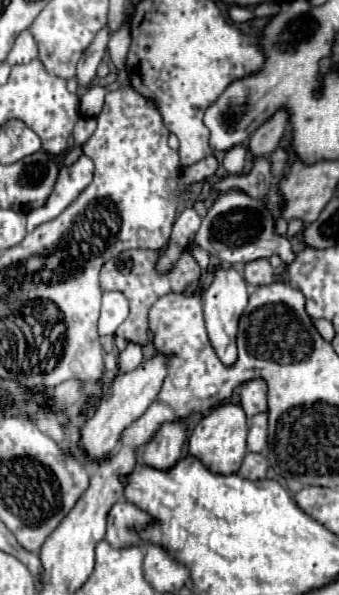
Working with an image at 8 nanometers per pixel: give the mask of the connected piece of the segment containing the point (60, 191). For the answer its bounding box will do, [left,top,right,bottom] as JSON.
[28,155,94,231]

